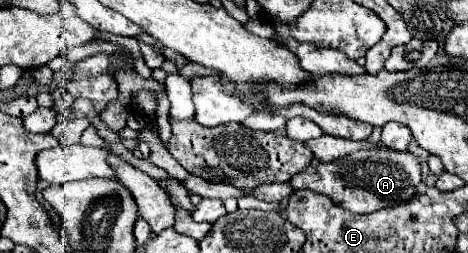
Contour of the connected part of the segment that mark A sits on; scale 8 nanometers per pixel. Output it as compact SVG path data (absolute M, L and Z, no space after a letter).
M357 150L333 162L319 162L295 174L289 184L293 190L311 190L329 196L337 206L353 214L369 214L381 208L393 208L413 198L415 186L421 182L421 164L409 150Z

